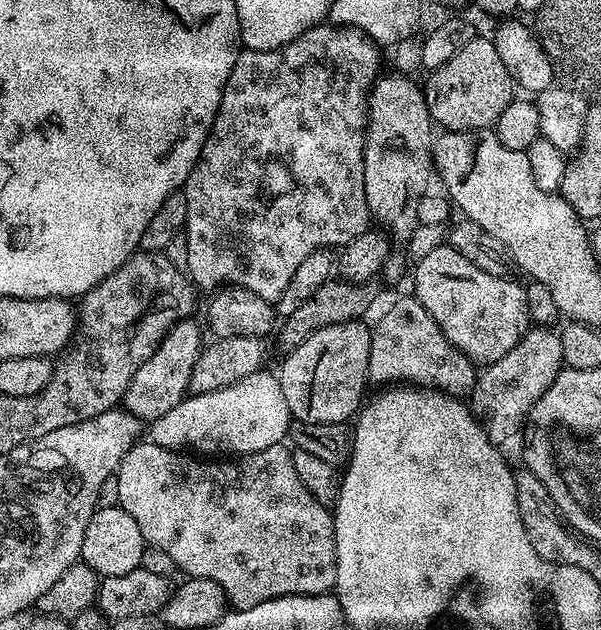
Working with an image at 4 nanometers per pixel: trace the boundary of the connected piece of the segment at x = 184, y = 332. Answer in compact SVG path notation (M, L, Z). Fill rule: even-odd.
M192 318L177 320L176 325L164 335L154 354L150 354L150 358L138 366L138 374L130 378L130 386L124 391L122 404L142 422L162 418L162 414L174 410L174 406L178 406L178 402L189 395L190 374L194 374L194 362L198 362L200 351L206 343L205 329L200 329L194 321Z

